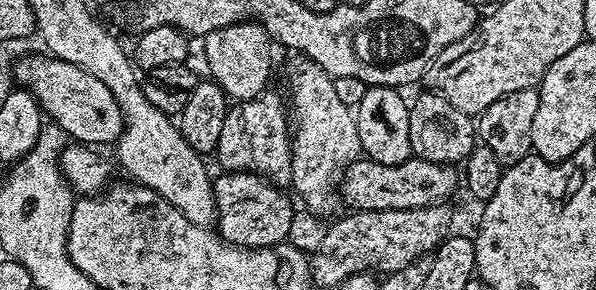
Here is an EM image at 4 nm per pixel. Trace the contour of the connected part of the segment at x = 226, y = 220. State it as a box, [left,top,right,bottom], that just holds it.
[213,171,295,247]

